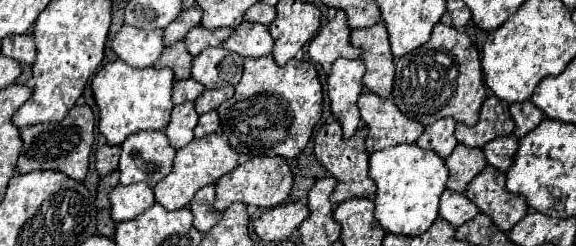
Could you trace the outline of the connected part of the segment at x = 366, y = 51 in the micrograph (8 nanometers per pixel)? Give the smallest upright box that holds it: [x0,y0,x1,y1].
[350,23,394,99]

